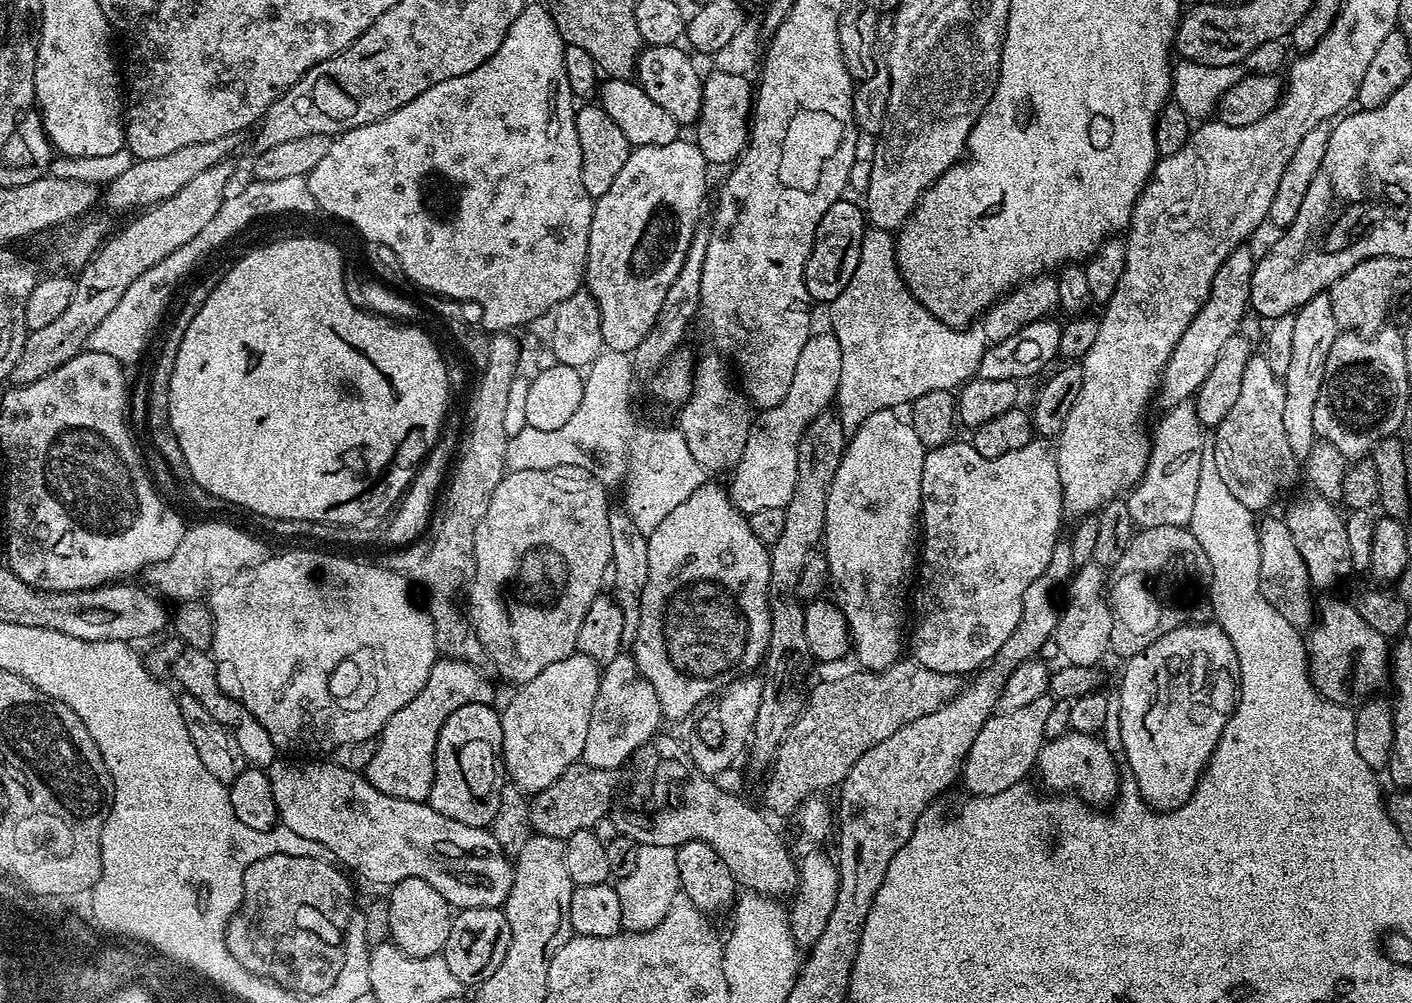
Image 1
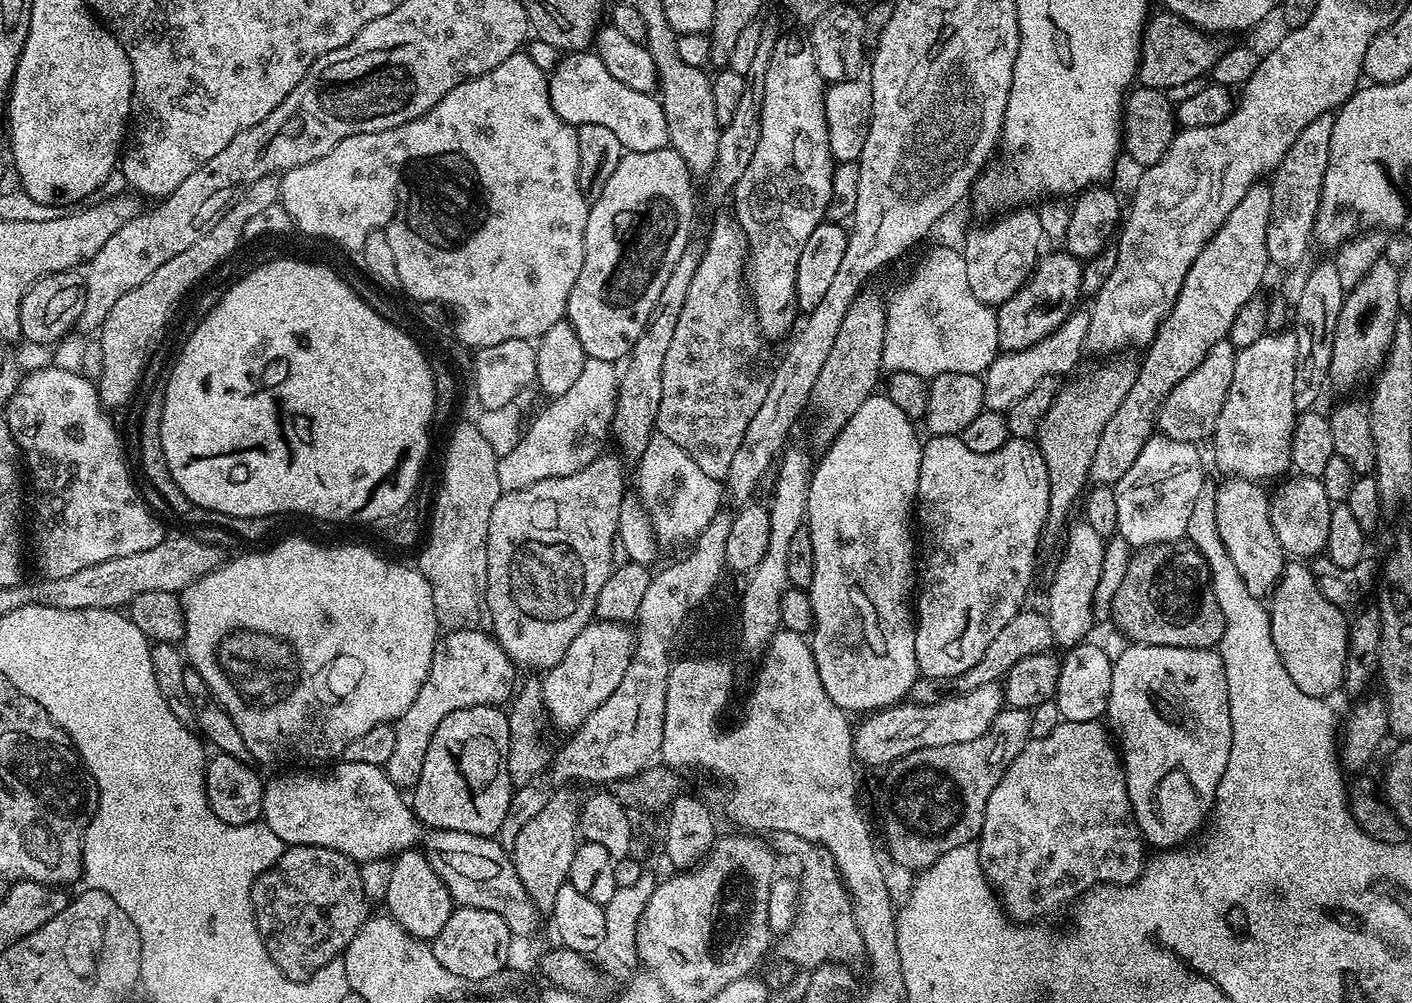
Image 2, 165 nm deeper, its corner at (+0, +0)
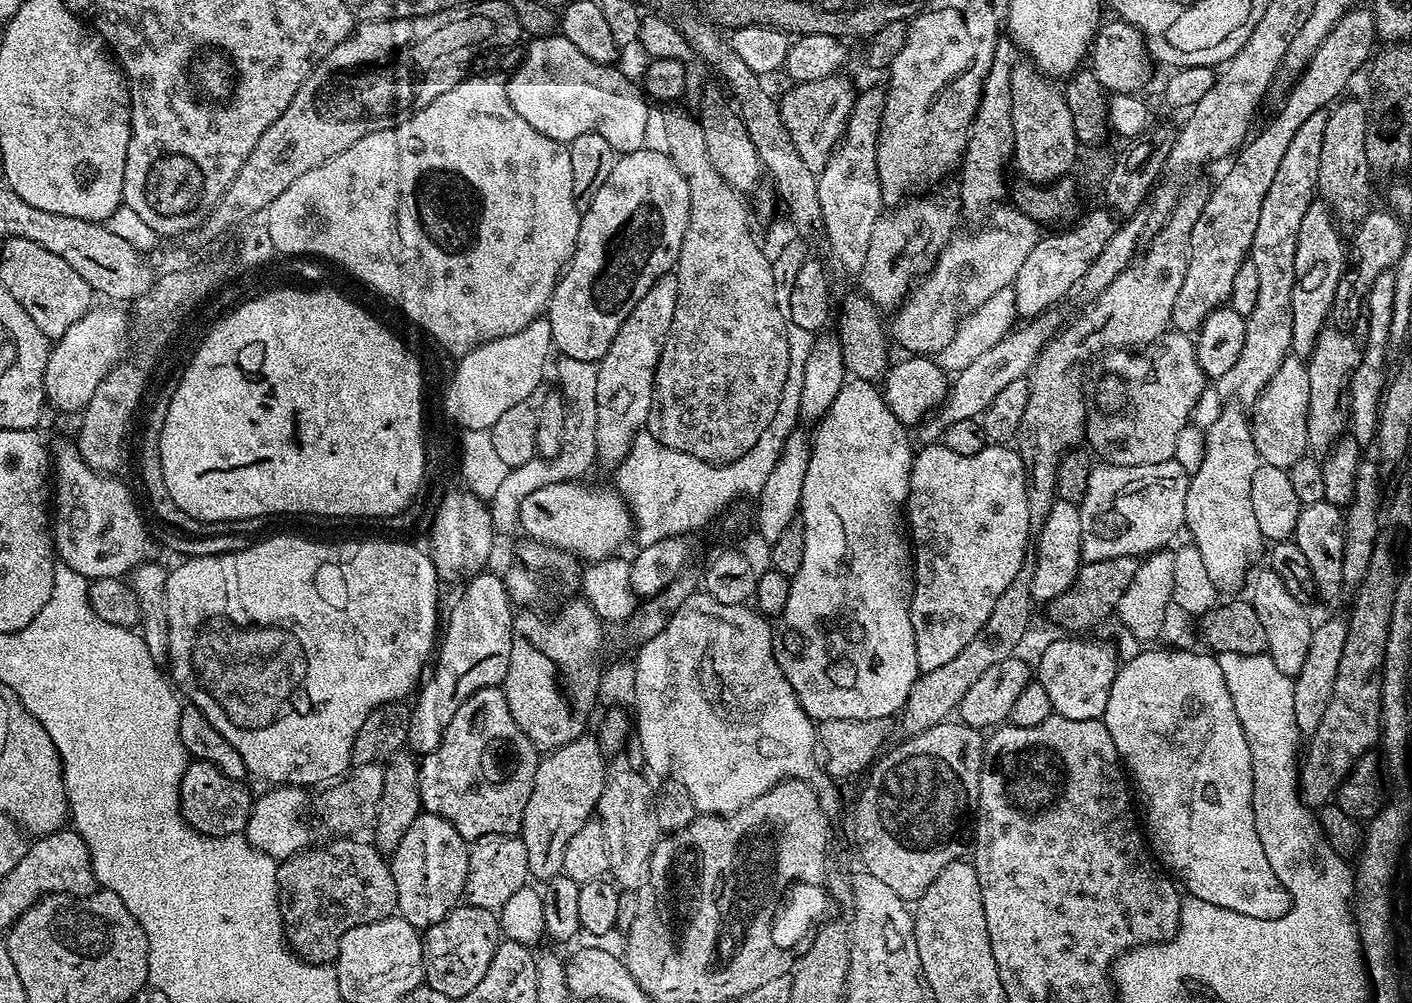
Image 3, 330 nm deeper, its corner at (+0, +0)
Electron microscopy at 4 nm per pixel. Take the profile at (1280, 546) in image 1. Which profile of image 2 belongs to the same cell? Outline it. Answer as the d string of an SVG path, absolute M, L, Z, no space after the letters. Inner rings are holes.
M1228 478L1225 481L1221 488L1215 489L1214 518L1218 538L1222 538L1230 562L1234 562L1242 582L1246 582L1246 590L1255 596L1267 597L1275 588L1286 563L1286 553L1278 542L1278 534L1274 534L1274 526L1270 526L1269 493L1264 493L1260 489L1263 487L1254 480Z

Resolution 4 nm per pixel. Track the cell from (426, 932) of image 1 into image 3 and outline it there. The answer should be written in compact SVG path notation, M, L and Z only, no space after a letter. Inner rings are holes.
M421 811L420 816L410 822L410 830L406 830L402 842L398 842L398 846L390 854L394 890L398 890L396 912L403 920L410 922L418 930L426 930L442 922L442 918L446 918L446 914L450 914L461 903L468 877L469 847L469 841L464 840L462 834L458 834L458 830L454 830L454 826L450 826L450 822L446 822L446 818L438 814Z

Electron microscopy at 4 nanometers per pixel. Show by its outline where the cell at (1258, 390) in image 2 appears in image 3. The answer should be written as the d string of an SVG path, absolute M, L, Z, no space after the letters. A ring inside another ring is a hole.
M1315 112L1302 122L1294 134L1282 163L1274 173L1274 182L1262 198L1262 210L1258 213L1258 230L1254 230L1254 242L1250 260L1258 270L1259 288L1254 310L1246 317L1246 342L1242 342L1242 354L1238 362L1226 370L1216 381L1216 388L1224 396L1237 396L1240 400L1255 402L1260 392L1278 374L1278 366L1292 350L1294 314L1294 254L1298 250L1298 230L1302 217L1312 204L1318 189L1318 162L1322 162L1322 134L1326 134L1328 112Z

